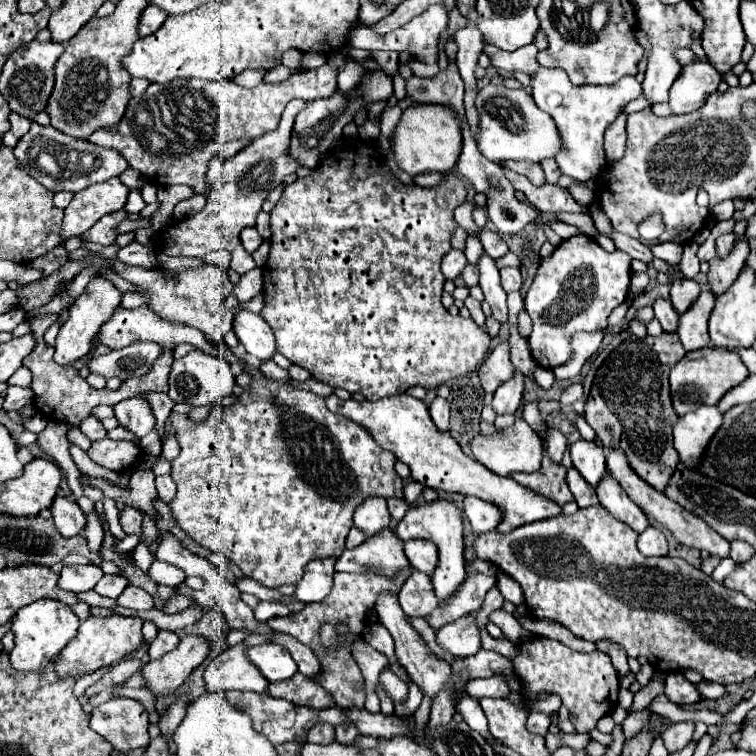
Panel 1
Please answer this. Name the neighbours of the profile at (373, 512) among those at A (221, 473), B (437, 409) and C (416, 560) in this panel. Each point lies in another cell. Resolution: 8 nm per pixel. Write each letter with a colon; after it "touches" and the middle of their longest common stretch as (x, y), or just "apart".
A: touches (364, 502)
B: apart
C: apart

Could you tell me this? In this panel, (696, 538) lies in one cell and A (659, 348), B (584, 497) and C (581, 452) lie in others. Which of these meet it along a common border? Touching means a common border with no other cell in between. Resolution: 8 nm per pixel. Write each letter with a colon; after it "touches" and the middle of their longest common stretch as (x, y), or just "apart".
A: touches (633, 468)
B: apart
C: touches (604, 460)

